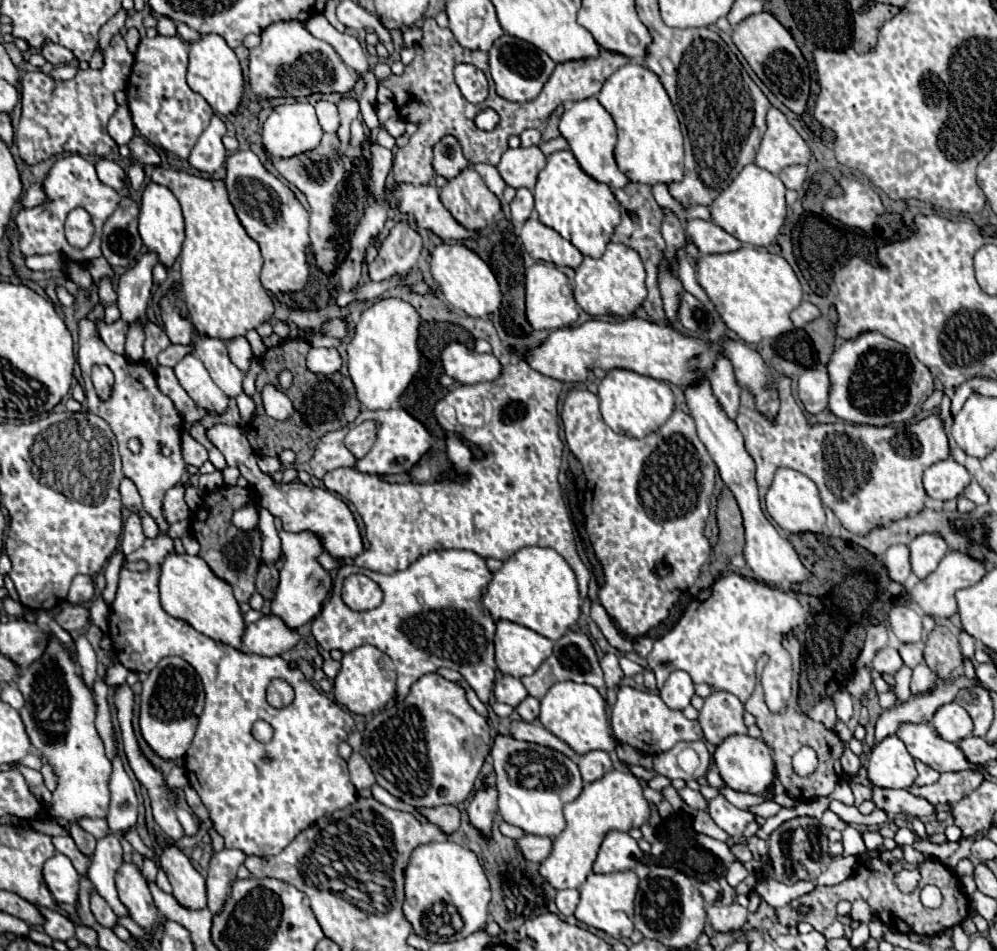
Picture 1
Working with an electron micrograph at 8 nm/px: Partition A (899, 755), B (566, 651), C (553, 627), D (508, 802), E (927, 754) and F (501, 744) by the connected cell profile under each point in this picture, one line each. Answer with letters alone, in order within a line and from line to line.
A
B
C
D F
E

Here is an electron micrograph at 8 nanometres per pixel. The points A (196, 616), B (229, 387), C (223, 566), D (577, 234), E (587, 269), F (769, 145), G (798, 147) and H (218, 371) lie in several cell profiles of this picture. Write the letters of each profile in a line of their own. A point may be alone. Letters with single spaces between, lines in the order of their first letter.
A
B H
C
D
E
F G

